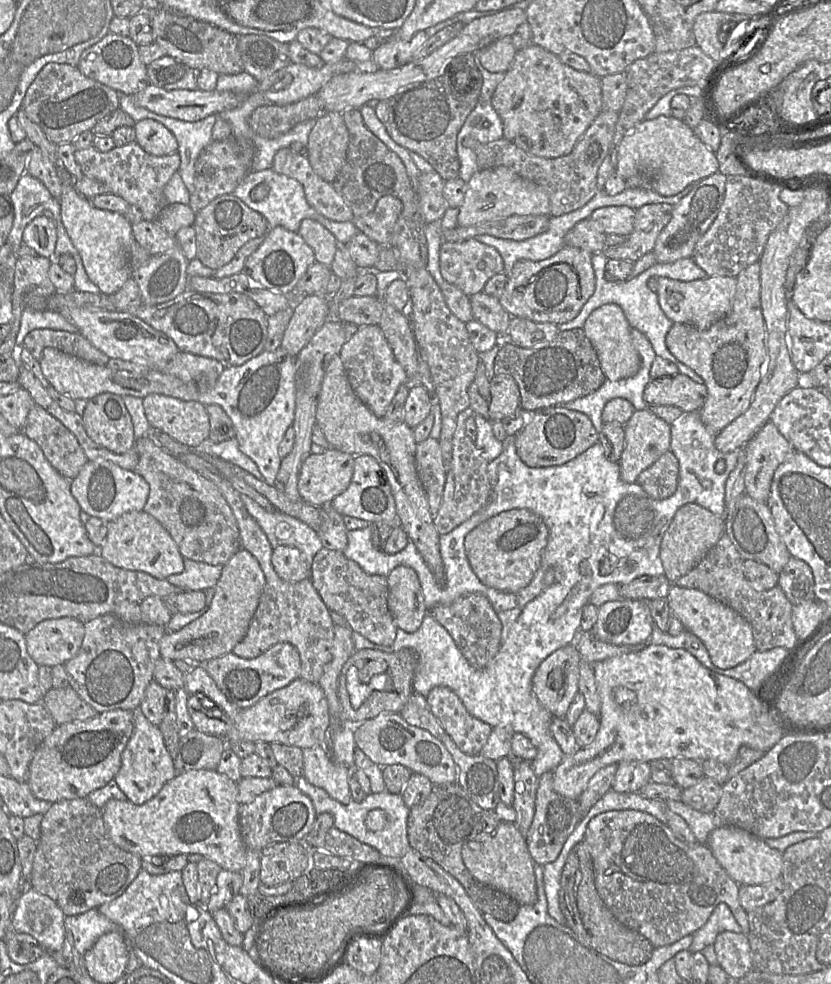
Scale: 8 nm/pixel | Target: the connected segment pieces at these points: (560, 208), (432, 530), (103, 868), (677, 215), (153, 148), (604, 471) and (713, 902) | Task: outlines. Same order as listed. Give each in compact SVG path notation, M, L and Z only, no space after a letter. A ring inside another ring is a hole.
M603 109L579 139L574 149L568 155L559 158L530 155L503 137L486 144L480 144L477 140L466 137L463 144L476 153L480 169L505 166L542 186L549 196L551 216L558 217L583 207L598 192L597 173L612 148L617 120L617 112Z
M335 355L330 360L324 374L316 410L316 426L323 432L330 448L355 456L367 454L378 462L386 474L394 496L396 512L401 527L410 541L417 547L435 579L440 584L444 584L446 573L439 549L440 535L433 524L427 496L416 472L415 452L417 443L414 440L412 429L404 421L397 422L384 417L376 417L354 393L338 355Z
M102 809L61 822L41 834L32 863L29 886L51 898L65 916L97 909L119 897L142 869L141 858L117 847L109 838Z
M717 172L695 183L693 189L673 206L672 218L659 234L653 252L659 263L691 258L698 240L716 219L725 194L727 176Z
M143 119L133 126L136 142L144 151L155 156L176 153L178 142L174 134L163 124L153 119Z
M693 411L693 412L684 413L680 418L678 418L676 421L674 421L672 424L670 424L670 434L671 434L670 451L676 456L676 458L677 458L677 460L678 460L678 462L679 462L679 478L678 478L677 490L675 491L675 493L674 493L672 496L670 496L670 497L668 497L668 498L666 498L666 499L663 499L663 500L655 500L655 499L651 498L651 497L640 487L640 485L638 485L637 483L627 483L627 482L622 481L622 479L620 478L620 469L619 469L619 464L618 464L618 462L611 462L611 461L609 461L609 460L605 457L604 452L603 452L603 448L602 448L602 446L601 446L601 444L600 444L599 442L595 443L594 445L592 445L591 447L589 447L587 450L585 450L583 453L579 454L579 455L576 456L574 459L572 459L572 460L570 460L570 461L564 463L563 465L548 466L548 467L539 467L539 468L528 467L527 465L525 465L525 464L522 462L522 460L519 458L519 456L518 456L518 454L517 454L516 447L515 447L515 443L510 443L510 442L509 442L509 444L508 444L508 443L503 443L503 450L502 450L502 452L500 453L500 455L499 455L498 457L496 457L495 459L493 459L492 461L490 461L490 462L488 463L488 467L487 467L488 477L489 477L489 481L490 481L490 485L491 485L491 494L490 494L490 498L489 498L488 502L487 502L483 507L481 507L479 510L477 510L475 513L473 513L467 520L471 520L471 519L472 519L471 521L474 521L474 522L477 522L477 523L480 523L480 524L481 524L481 523L487 521L488 519L490 519L491 517L493 517L493 516L495 516L495 515L497 515L497 514L499 514L499 513L501 513L501 512L503 512L503 511L507 511L507 510L511 510L511 509L528 509L528 510L532 511L533 513L537 514L539 517L542 518L542 520L543 520L544 523L546 524L546 526L547 526L547 528L548 528L548 531L549 531L548 542L547 542L547 545L546 545L545 549L543 550L542 556L541 556L541 564L540 564L540 566L542 566L542 568L545 569L545 570L543 571L543 574L542 574L542 576L543 576L543 580L542 580L542 581L544 582L544 578L545 578L545 573L546 573L546 571L547 571L549 568L552 568L552 567L553 567L553 568L555 568L555 567L560 568L560 569L564 572L564 579L563 579L561 582L554 582L552 585L545 587L544 591L543 591L537 598L535 598L534 600L532 600L531 602L529 602L525 607L521 608L521 613L520 613L518 619L516 620L516 622L515 622L515 623L513 624L513 626L511 627L511 629L510 629L510 631L509 631L509 633L508 633L507 638L502 642L502 644L501 644L501 646L500 646L500 649L499 649L497 655L493 658L493 660L492 660L485 668L477 669L477 668L475 668L474 666L472 666L472 665L466 660L466 658L463 656L463 654L461 653L460 649L457 647L457 645L456 645L454 639L453 639L452 636L449 634L449 632L448 632L448 631L447 631L447 630L446 630L446 629L445 629L445 628L444 628L444 627L443 627L432 615L430 615L430 614L427 614L427 615L424 617L424 620L423 620L422 624L420 625L419 629L418 629L416 632L409 633L409 632L406 632L406 631L404 631L404 630L398 628L398 629L397 629L396 639L395 639L394 643L393 643L392 645L389 645L389 646L380 645L380 644L375 644L375 643L369 641L367 638L365 638L365 637L364 637L363 635L361 635L360 633L358 633L358 632L353 632L353 641L354 641L355 649L356 649L356 650L361 650L361 649L375 649L375 650L380 650L380 651L387 652L387 653L396 652L396 651L399 651L399 650L401 650L401 649L403 649L403 648L412 648L412 649L414 649L414 650L416 650L416 651L419 653L420 659L419 659L419 663L418 663L418 666L417 666L417 668L416 668L416 670L415 670L414 678L413 678L413 689L414 689L414 691L419 692L423 697L426 698L427 695L429 694L429 692L431 691L431 689L433 689L434 687L437 687L437 686L444 686L444 687L447 687L447 688L451 689L451 690L459 697L459 699L462 701L462 703L463 703L463 705L465 706L465 708L466 708L466 710L468 711L468 713L469 713L470 715L472 715L473 717L475 717L475 718L477 718L477 719L479 719L479 720L481 720L481 721L483 721L483 722L486 722L487 724L489 724L489 725L490 725L491 727L493 727L493 728L495 728L495 727L511 728L515 733L520 733L520 734L526 736L526 737L531 741L531 743L532 743L532 744L534 745L534 747L537 749L537 755L536 755L536 757L535 757L532 761L530 761L530 765L531 765L531 767L532 767L533 772L536 774L537 777L541 776L543 773L548 772L548 771L553 771L553 772L554 772L554 770L561 764L561 762L564 760L564 758L565 758L566 756L565 756L565 754L562 752L562 750L560 749L560 747L559 747L559 745L557 744L557 742L555 741L555 739L554 739L554 737L553 737L553 734L552 734L552 732L551 732L551 730L550 730L550 724L551 724L553 715L552 715L552 714L551 714L551 713L539 702L539 700L537 699L536 695L534 694L532 680L533 680L533 676L534 676L536 670L538 669L538 667L540 666L540 664L541 664L550 654L552 654L553 652L557 651L558 649L561 649L561 648L567 646L568 644L574 644L574 645L578 648L578 650L579 650L579 652L580 652L580 654L581 654L582 660L584 660L585 662L587 662L587 663L589 663L589 664L591 664L591 665L592 665L593 663L595 663L595 662L603 661L603 660L606 660L606 659L608 659L608 658L620 656L620 655L627 654L627 653L638 652L638 651L641 651L641 650L643 650L644 648L646 648L646 647L650 644L649 642L644 642L644 643L640 643L640 644L630 644L630 645L613 645L613 644L609 644L609 643L606 643L606 642L603 642L603 641L598 640L598 639L593 635L593 633L590 632L590 631L582 631L581 628L580 628L580 626L581 626L581 618L582 618L583 608L584 608L588 603L590 603L590 597L591 597L592 593L593 593L597 588L599 588L599 587L601 587L601 586L603 586L603 585L606 585L606 584L615 584L615 585L620 586L620 585L628 584L628 583L632 582L633 580L635 580L635 579L637 579L637 578L640 578L640 577L642 577L642 576L662 576L662 575L664 575L664 568L663 568L663 564L662 564L662 561L661 561L661 558L660 558L660 546L661 546L661 542L662 542L663 536L664 536L664 534L665 534L667 528L669 527L669 525L670 525L670 523L671 523L671 521L672 521L672 519L673 519L675 513L678 511L678 509L679 509L680 507L682 507L682 506L684 506L685 504L688 504L688 503L694 503L694 504L698 504L698 505L700 505L700 506L706 508L707 510L711 511L711 512L712 512L714 515L716 515L717 517L723 518L724 515L725 515L725 511L726 511L726 503L725 503L725 484L726 484L726 481L727 481L727 478L728 478L730 472L734 469L734 467L735 467L736 464L737 464L737 461L738 461L738 459L739 459L739 457L740 457L740 455L741 455L741 449L739 449L739 450L734 450L734 451L728 452L728 453L722 453L721 451L719 451L719 450L715 447L715 444L714 444L715 436L716 436L718 433L713 433L712 431L709 431L709 430L706 428L706 426L703 424L703 422L702 422L702 420L701 420L699 411ZM718 461L723 461L723 462L725 463L725 465L726 465L726 468L725 468L724 472L722 472L722 473L717 473L717 472L715 471L715 465L716 465L716 463L717 463ZM605 559L610 560L610 563L613 564L613 570L612 570L610 573L608 573L607 575L602 575L601 572L600 572L600 568L601 568L602 562L603 562Z
M612 810L593 817L585 831L596 890L607 909L624 926L647 938L654 948L673 944L695 933L720 903L729 906L741 932L749 931L747 912L739 901L739 887L722 868L707 845L688 844L675 837L666 823L636 810Z

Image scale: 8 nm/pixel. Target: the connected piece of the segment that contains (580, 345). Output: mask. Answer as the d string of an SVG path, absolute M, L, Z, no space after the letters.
M583 329L562 331L548 344L522 348L507 340L494 359L493 374L508 374L518 385L520 409L537 412L556 407L596 391L606 380L597 353Z

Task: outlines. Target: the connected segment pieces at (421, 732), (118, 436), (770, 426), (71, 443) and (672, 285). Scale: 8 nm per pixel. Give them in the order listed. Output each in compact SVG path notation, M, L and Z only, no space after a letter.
M385 712L369 719L354 730L356 746L359 747L374 763L384 767L392 764L401 764L414 773L426 776L433 784L457 782L458 767L452 755L444 744L430 732L407 723L399 713Z
M105 392L92 397L82 420L89 438L101 447L116 454L134 448L133 423L122 396Z
M772 422L765 423L745 445L745 493L767 503L773 475L794 450Z
M38 405L31 408L22 433L36 442L50 464L69 480L88 463L75 435Z
M711 276L690 282L659 277L657 281L659 304L665 315L673 323L692 325L700 330L707 329L730 311L737 286L736 277L726 276Z

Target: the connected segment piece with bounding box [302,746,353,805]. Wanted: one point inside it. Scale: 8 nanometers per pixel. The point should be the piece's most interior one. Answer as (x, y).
(319, 769)

